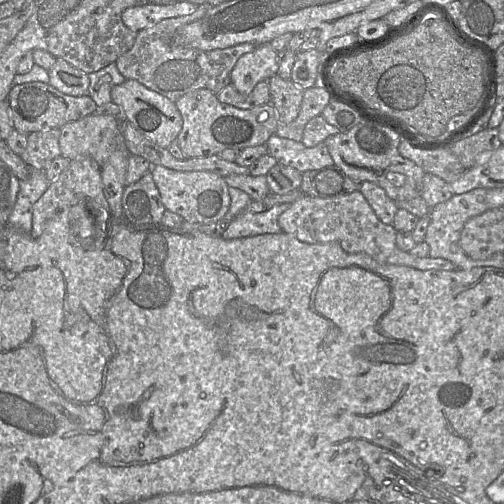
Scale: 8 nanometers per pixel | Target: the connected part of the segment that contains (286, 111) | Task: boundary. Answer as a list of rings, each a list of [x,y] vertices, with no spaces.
[[[279,75],[272,76],[269,80],[271,104],[279,116],[279,123],[293,122],[300,111],[304,91],[296,86],[292,80],[286,80]]]

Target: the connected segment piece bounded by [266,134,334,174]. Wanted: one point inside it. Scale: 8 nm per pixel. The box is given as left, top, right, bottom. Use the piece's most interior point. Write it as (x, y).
(288, 152)

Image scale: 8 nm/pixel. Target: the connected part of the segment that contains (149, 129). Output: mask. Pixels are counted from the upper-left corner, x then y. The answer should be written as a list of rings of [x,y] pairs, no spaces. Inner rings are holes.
[[[125,79],[123,83],[113,86],[110,93],[112,102],[122,109],[122,118],[150,141],[167,148],[176,140],[182,128],[182,117],[175,102],[133,79]]]

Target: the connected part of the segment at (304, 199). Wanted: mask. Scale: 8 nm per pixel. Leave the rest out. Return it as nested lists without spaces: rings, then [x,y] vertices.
[[[360,191],[333,197],[304,195],[293,202],[278,218],[282,232],[306,243],[338,243],[346,252],[367,254],[380,264],[403,265],[418,270],[454,270],[455,265],[444,258],[413,256],[396,245],[397,230],[383,223]]]

